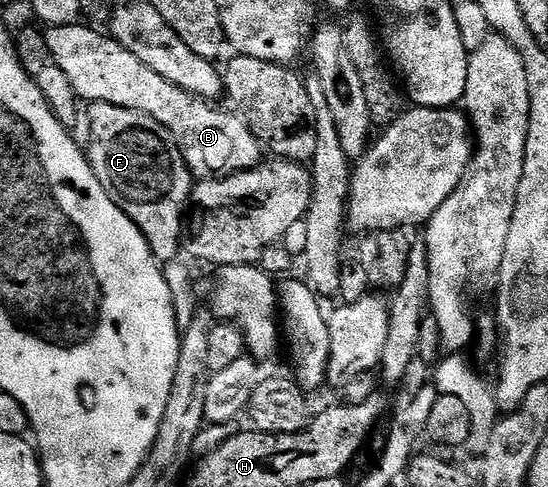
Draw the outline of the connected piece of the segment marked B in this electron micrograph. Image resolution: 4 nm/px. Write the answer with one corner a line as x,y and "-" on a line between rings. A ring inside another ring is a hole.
81,21
59,24
45,31
51,62
67,73
78,100
110,103
147,113
147,117
159,121
159,125
171,133
194,176
217,177
225,172
248,170
262,162
263,144
240,114
224,111
216,102
179,89
179,85
167,81
167,77
159,77
155,69
143,65
135,53
127,53
112,35
83,24

